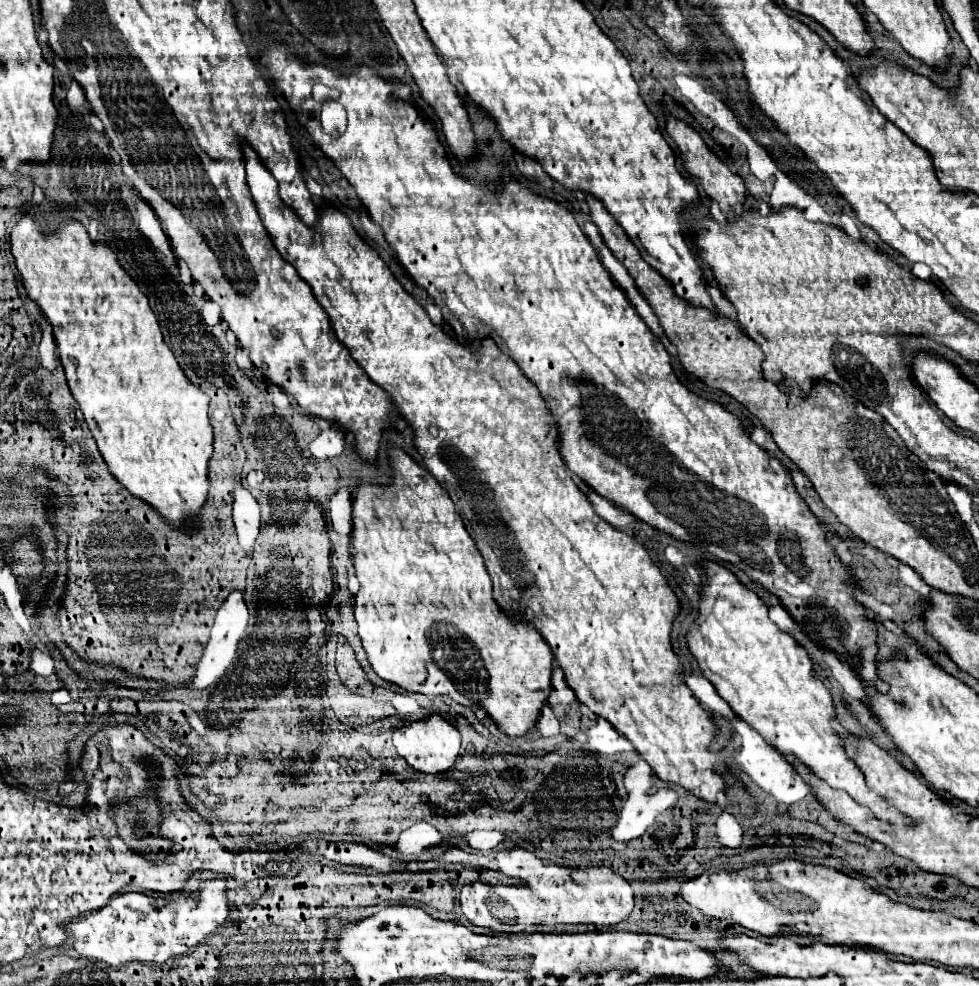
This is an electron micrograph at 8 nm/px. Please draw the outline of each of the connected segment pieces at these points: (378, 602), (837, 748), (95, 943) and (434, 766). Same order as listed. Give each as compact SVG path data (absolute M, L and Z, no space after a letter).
M391 447L391 467L395 471L395 477L393 477L393 483L389 487L377 487L377 485L361 483L357 487L357 493L355 493L355 499L353 499L353 535L351 535L351 543L357 551L357 555L355 555L355 575L361 583L361 589L355 595L355 607L353 609L355 609L355 619L357 619L357 625L359 625L359 635L363 639L363 649L367 651L367 659L369 659L373 671L383 681L389 681L389 683L401 687L403 691L423 693L427 697L449 695L455 703L461 703L465 707L477 705L491 717L491 721L499 727L499 731L503 731L509 737L523 737L537 723L537 719L541 715L541 709L547 705L547 699L549 699L551 677L553 677L551 647L525 621L513 621L511 617L507 617L499 609L497 601L491 597L491 577L489 577L489 573L483 565L483 557L479 557L479 551L475 549L475 541L465 531L463 521L457 515L449 493L445 489L441 489L441 485L435 481L435 477L429 471L421 469L407 453L403 453L401 449L393 449L393 447Z
M705 561L703 565L705 565L707 587L703 587L703 591L701 591L699 619L687 635L689 649L691 649L693 657L697 659L699 667L703 669L703 675L715 685L717 693L729 703L733 713L737 713L737 717L741 717L745 723L749 723L775 751L779 751L781 755L793 755L801 765L805 765L813 775L823 779L829 787L843 789L857 803L869 807L875 813L875 817L879 817L891 825L915 825L913 819L899 813L887 799L883 799L881 795L873 793L867 787L861 769L845 753L843 741L841 741L839 733L835 731L835 727L831 725L831 721L835 721L835 717L837 717L831 693L821 681L817 681L817 677L813 673L813 663L811 663L807 651L803 647L799 647L791 635L783 633L769 619L767 607L763 605L763 601L753 591L743 587L729 569L721 567L719 563L713 563L713 561Z
M207 881L205 885L209 887L201 893L185 895L181 899L153 899L141 893L125 893L111 899L99 913L87 919L75 919L69 925L69 931L75 937L75 951L81 957L97 959L113 967L131 961L165 963L173 955L187 953L219 929L229 915L225 881Z
M431 715L425 721L407 723L407 725L397 727L393 731L393 745L399 753L399 757L403 757L413 771L441 775L441 773L447 773L453 769L455 759L459 757L461 735L449 721L445 721L439 715Z

